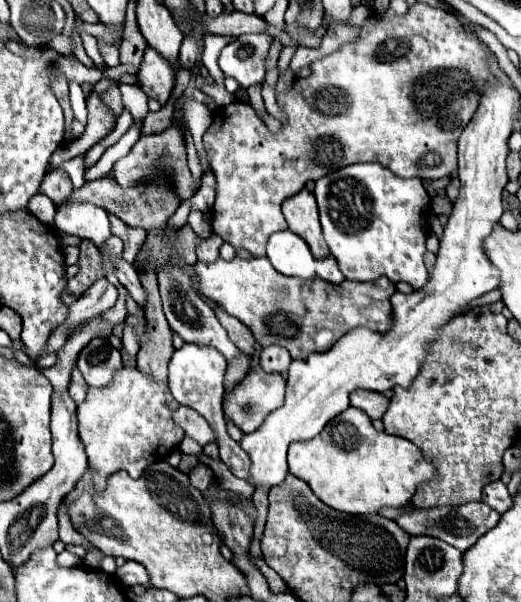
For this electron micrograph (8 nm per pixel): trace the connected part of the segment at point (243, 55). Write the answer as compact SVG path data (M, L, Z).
M267 33L244 36L242 42L236 40L222 50L218 64L222 72L234 78L242 88L248 88L250 84L260 84L264 82L262 58L268 54L272 42L273 38Z

